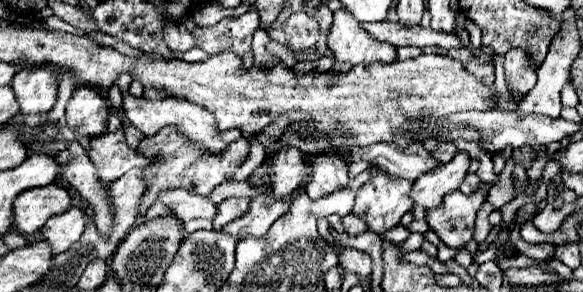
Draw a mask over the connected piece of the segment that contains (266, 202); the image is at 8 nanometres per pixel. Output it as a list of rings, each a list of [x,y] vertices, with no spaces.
[[[265,194],[257,196],[251,200],[251,208],[245,216],[241,216],[239,220],[229,222],[225,228],[221,228],[227,234],[237,236],[239,240],[243,240],[245,236],[265,236],[269,226],[283,216],[289,210],[289,202],[285,198],[281,200],[271,200]]]

